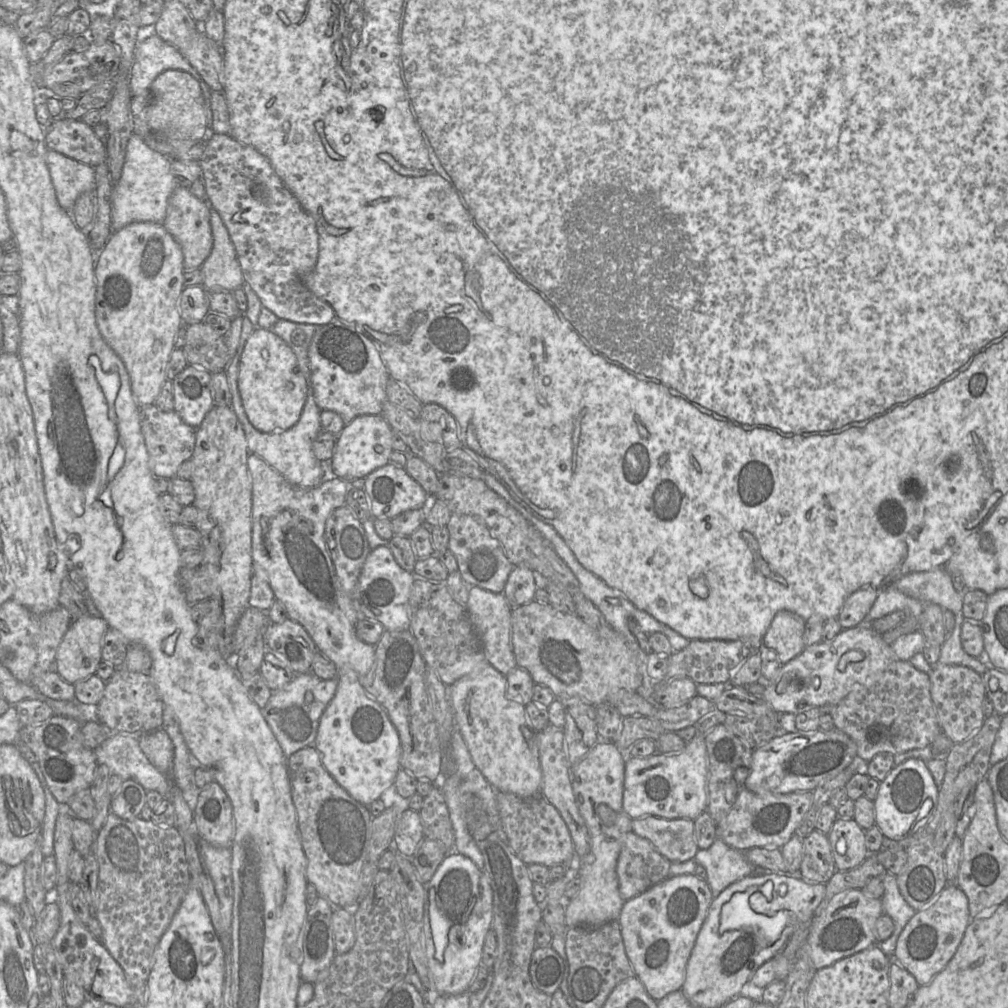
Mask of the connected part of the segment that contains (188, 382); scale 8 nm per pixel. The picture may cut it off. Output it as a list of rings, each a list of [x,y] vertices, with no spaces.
[[[188,364],[173,380],[174,411],[197,429],[214,406],[211,373]]]

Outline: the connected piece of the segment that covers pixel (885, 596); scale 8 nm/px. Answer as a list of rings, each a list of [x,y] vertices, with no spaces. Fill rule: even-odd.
[[[886,586],[879,590],[877,598],[863,623],[872,624],[874,620],[898,610],[903,610],[909,615],[919,617],[925,604],[926,603],[922,601],[904,594],[897,588]]]

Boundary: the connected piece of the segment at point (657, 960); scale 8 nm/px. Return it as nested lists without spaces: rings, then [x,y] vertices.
[[[684,874],[670,876],[623,903],[617,921],[625,952],[635,976],[654,1000],[681,990],[688,959],[713,898],[706,880]]]

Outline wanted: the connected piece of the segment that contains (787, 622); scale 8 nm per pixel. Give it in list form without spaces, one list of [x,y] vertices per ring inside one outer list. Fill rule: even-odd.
[[[780,610],[762,637],[762,647],[773,649],[780,663],[785,664],[804,649],[804,628],[805,620],[802,617],[791,611]]]

